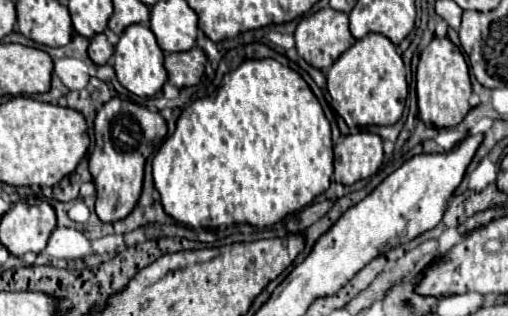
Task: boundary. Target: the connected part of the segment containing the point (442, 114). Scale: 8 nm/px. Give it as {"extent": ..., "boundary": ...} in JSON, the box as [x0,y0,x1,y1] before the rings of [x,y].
{"extent":[416,38,470,128],"boundary":[[[434,38],[420,54],[416,70],[416,94],[418,94],[418,116],[426,126],[432,128],[452,128],[462,122],[470,110],[470,72],[466,58],[460,48],[454,46],[448,38]]]}

